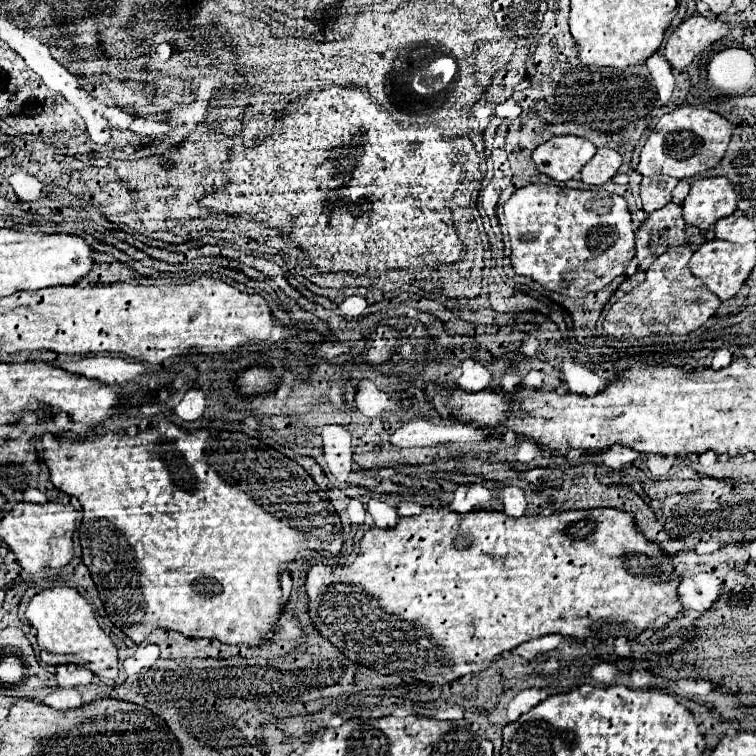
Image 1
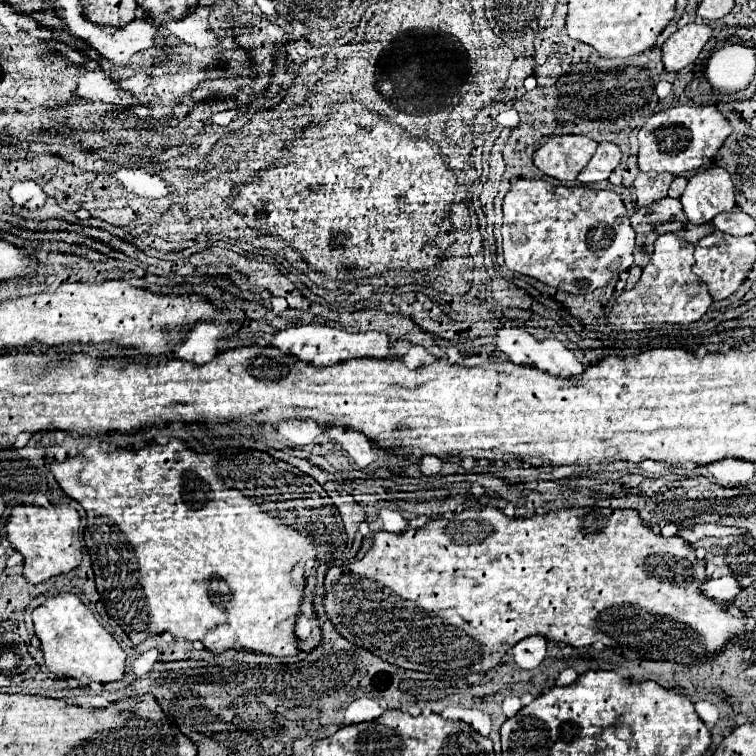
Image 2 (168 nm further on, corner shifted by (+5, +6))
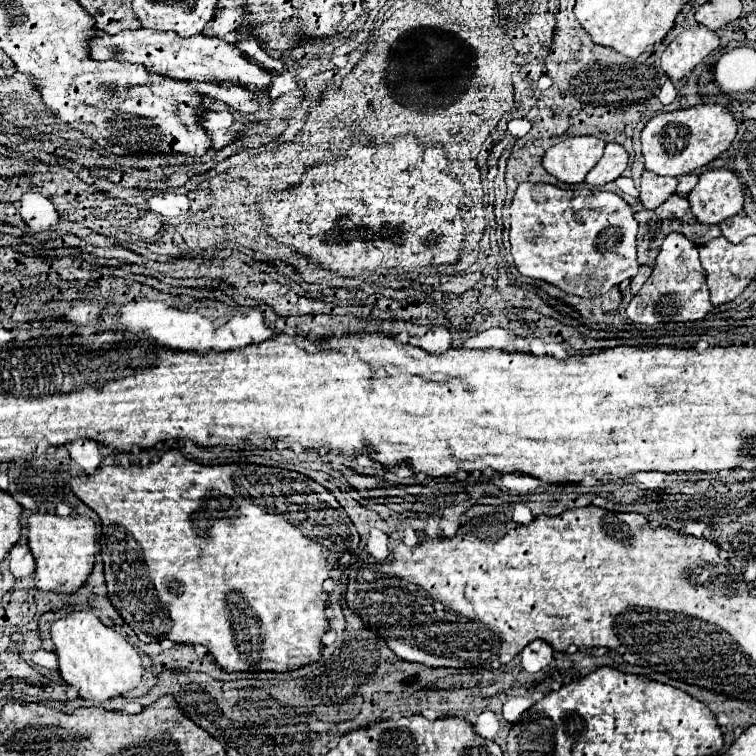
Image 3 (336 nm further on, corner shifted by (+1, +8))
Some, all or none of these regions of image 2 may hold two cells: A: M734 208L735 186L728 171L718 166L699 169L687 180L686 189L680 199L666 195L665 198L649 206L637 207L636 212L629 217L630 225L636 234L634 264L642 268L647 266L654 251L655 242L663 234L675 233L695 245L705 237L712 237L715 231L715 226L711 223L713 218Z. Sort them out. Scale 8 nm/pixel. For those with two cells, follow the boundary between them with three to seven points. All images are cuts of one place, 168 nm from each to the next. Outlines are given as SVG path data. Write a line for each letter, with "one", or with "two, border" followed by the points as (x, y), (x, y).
A: two, border (680, 199), (679, 202), (682, 206), (683, 214), (690, 221), (694, 223), (710, 223)

